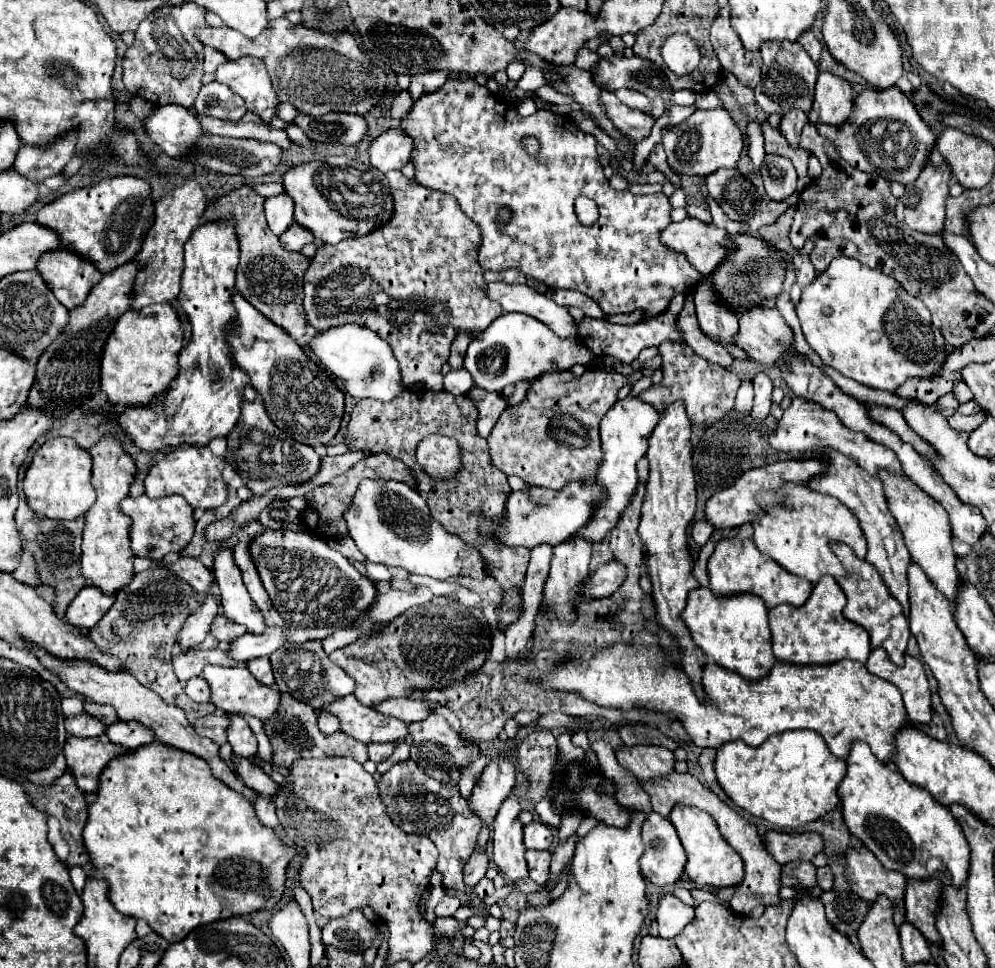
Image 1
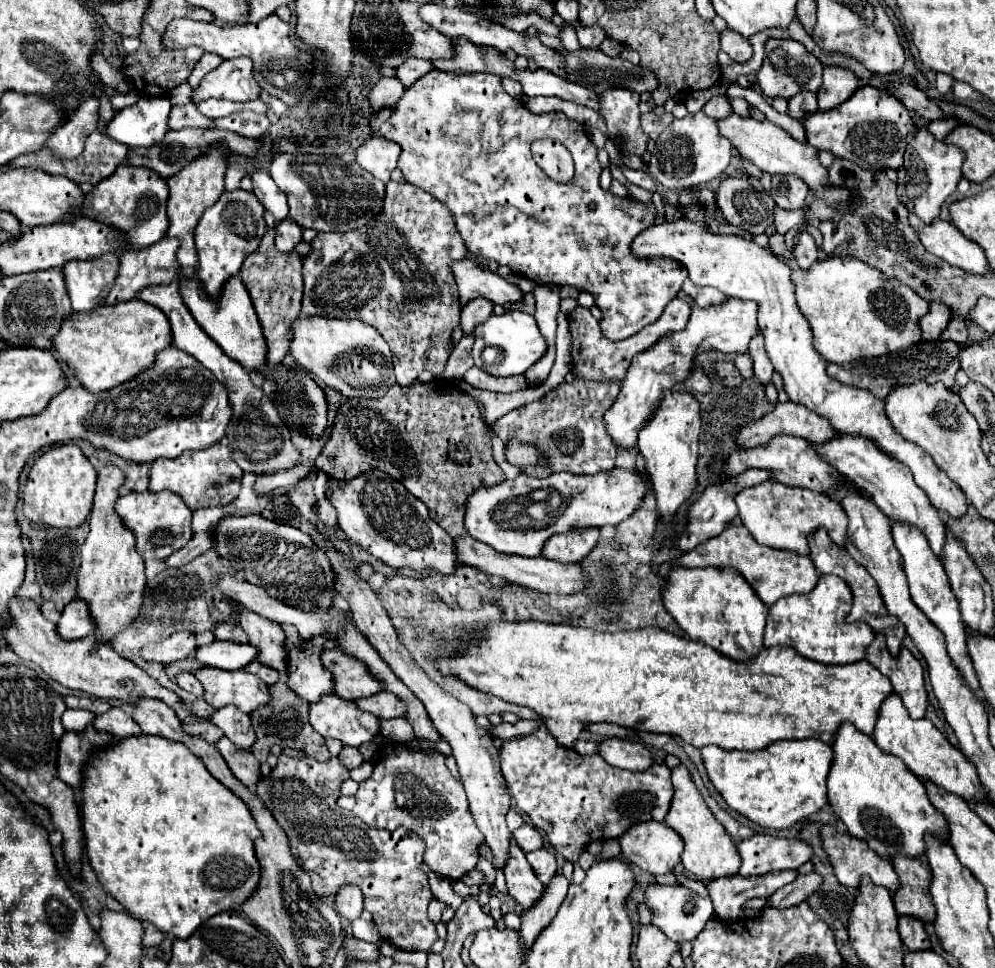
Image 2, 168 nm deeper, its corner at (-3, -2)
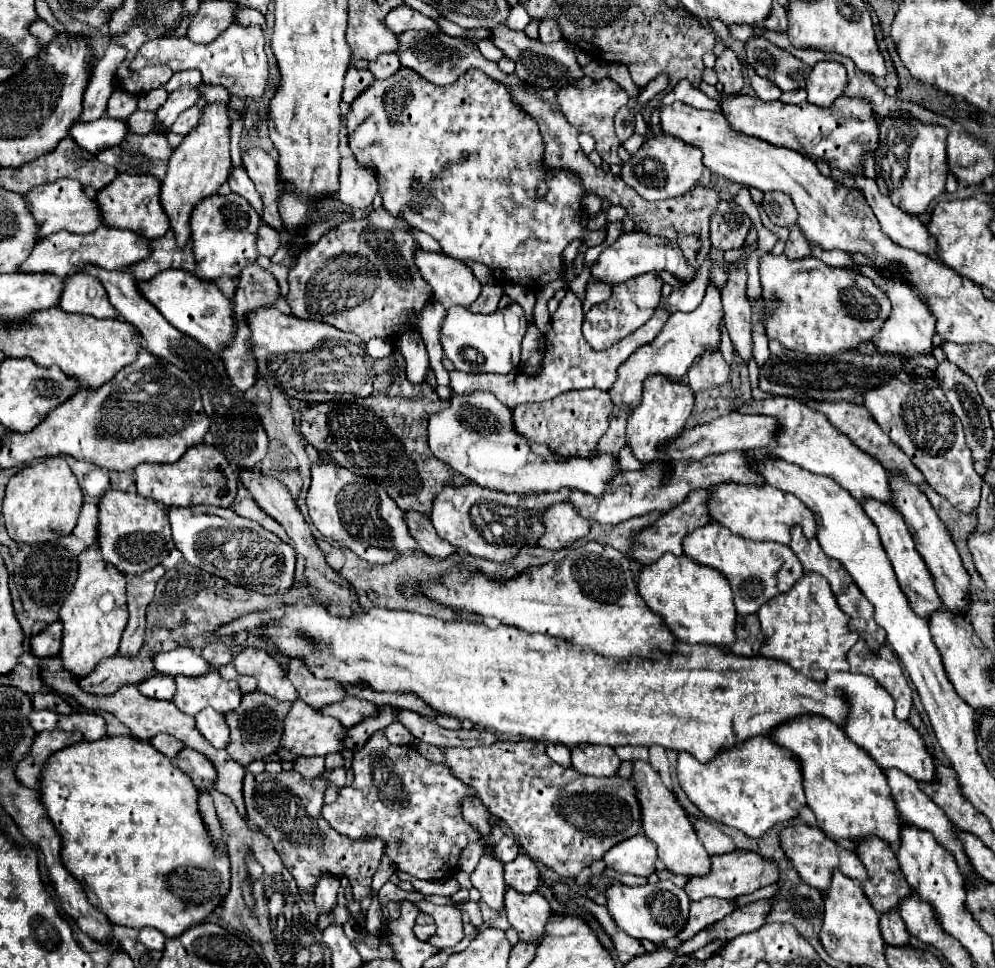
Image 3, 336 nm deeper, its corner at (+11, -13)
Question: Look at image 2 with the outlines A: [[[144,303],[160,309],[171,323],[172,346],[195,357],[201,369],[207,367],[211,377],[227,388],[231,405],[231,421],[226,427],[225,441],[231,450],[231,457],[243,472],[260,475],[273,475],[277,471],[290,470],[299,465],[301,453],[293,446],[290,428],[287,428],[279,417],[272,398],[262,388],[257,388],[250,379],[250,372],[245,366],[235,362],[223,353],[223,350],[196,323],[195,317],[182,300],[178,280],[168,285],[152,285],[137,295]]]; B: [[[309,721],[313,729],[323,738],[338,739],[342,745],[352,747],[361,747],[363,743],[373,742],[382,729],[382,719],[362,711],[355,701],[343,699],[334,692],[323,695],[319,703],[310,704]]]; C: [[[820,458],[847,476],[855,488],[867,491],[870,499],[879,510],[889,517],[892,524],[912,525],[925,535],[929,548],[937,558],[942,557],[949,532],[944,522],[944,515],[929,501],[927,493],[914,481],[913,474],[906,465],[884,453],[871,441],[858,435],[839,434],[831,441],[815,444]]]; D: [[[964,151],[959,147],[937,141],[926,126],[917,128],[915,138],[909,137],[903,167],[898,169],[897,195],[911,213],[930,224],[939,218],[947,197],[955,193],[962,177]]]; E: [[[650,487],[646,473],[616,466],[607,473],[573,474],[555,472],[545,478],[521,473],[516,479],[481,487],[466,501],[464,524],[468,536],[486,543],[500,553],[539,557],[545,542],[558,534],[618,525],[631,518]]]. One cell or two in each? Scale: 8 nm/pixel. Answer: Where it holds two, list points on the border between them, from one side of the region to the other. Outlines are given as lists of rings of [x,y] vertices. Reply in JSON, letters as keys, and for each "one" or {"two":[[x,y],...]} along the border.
{"A":"one","B":"one","C":"one","D":"one","E":"one"}

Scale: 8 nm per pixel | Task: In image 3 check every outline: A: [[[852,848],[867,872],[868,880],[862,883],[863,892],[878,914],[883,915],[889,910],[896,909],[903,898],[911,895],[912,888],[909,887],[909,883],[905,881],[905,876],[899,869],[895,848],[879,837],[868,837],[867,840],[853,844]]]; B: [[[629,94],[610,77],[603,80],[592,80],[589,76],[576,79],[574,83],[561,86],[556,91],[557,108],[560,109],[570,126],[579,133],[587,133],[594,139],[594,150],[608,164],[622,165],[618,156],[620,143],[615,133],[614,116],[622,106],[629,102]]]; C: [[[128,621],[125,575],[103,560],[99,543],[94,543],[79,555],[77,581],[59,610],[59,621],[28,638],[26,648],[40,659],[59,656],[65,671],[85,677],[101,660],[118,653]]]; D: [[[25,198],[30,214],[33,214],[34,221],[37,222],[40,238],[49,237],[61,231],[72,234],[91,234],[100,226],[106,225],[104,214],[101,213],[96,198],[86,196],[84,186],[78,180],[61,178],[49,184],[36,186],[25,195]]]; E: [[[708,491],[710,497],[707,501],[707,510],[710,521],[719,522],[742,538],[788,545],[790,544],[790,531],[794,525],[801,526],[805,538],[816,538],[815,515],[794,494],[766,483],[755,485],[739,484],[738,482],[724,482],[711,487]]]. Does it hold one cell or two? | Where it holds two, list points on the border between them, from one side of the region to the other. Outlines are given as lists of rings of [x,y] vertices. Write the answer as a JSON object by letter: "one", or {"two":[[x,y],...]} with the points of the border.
{"A":"one","B":"one","C":{"two":[[59,620],[62,631],[61,647],[58,655]]},"D":"one","E":"one"}

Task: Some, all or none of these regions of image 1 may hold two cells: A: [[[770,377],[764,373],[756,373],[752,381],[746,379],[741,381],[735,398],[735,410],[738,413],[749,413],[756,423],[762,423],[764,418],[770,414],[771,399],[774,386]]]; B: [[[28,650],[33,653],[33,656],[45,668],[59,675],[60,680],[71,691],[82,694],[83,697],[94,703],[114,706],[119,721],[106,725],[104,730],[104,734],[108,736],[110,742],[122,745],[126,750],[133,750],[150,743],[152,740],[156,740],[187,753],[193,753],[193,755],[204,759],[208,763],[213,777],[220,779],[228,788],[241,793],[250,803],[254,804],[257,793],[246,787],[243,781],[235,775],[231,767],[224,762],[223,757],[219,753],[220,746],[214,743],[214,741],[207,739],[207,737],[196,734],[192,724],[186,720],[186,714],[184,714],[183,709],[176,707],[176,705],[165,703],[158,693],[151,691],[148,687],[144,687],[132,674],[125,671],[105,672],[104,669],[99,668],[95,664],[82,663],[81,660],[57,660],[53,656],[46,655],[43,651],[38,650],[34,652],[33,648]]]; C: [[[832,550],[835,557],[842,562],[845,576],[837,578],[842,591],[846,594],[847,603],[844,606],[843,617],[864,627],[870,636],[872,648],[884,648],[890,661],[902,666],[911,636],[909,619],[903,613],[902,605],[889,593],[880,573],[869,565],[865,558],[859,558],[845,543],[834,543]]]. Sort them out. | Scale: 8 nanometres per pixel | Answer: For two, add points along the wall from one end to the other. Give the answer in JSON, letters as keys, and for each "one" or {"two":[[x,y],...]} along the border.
{"A":{"two":[[751,382],[752,397],[751,411]]},"B":{"two":[[119,720],[133,719],[143,723],[155,739]]},"C":"one"}

